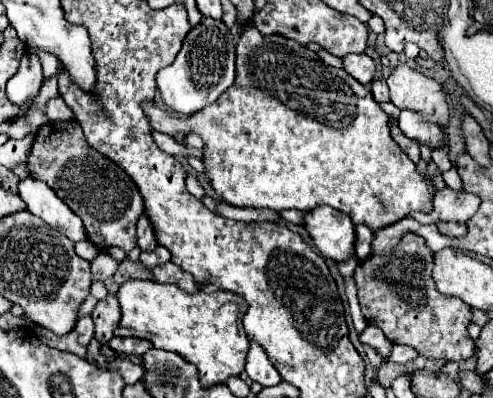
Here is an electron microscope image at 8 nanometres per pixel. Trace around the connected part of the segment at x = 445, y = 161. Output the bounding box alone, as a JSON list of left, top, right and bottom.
[433,125,453,173]

